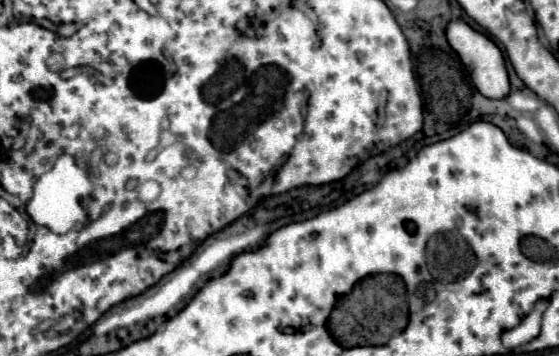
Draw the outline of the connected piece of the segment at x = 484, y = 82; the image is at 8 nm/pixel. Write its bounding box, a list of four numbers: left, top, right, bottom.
[446,19,510,99]

